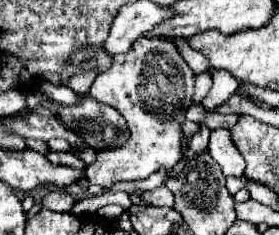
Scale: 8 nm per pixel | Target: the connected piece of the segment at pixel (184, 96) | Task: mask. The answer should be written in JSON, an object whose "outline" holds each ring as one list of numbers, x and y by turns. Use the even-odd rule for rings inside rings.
{"outline":[[160,38,138,40,136,50,114,56,112,68,96,76,88,94,98,102,116,108,126,118,132,132,124,146,98,152,96,162,90,164,90,172,86,172,90,184,112,188,116,182,148,178,158,168,172,168,180,160,180,124,184,122,186,108,192,104,194,72,176,52,172,42]]}

